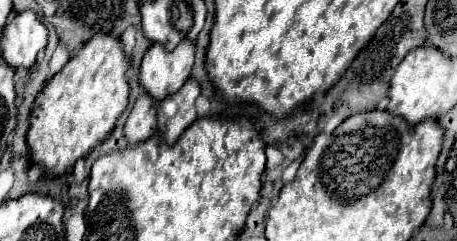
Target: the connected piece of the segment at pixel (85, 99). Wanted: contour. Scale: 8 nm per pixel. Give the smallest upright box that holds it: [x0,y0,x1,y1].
[26,34,130,176]

